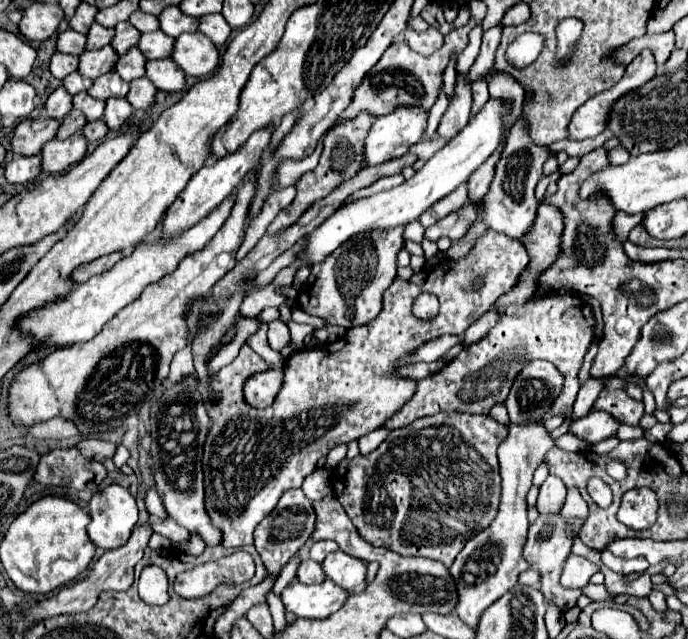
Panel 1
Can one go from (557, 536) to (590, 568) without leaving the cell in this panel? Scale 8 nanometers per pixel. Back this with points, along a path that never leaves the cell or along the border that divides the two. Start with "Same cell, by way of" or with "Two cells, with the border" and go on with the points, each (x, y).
Two cells, with the border (572, 555), (570, 558), (567, 558), (563, 568), (560, 579), (561, 584), (568, 589), (583, 589), (590, 584)

